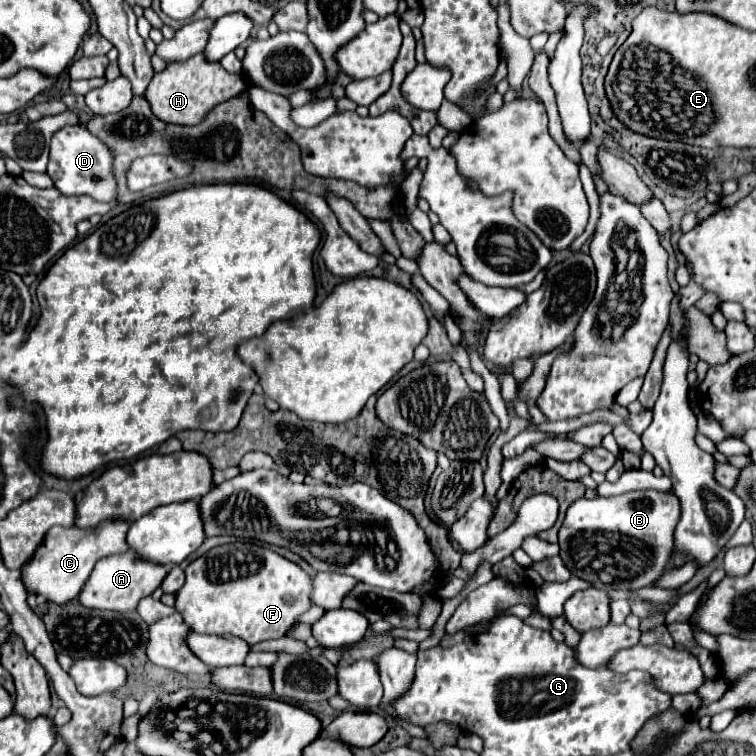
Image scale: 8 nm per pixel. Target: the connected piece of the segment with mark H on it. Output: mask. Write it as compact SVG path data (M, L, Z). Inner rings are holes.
M197 54L187 62L173 62L173 66L167 66L161 74L155 74L151 84L147 86L145 100L159 120L177 126L197 126L217 104L233 98L247 88L247 78L239 74L229 74L219 62L207 62L203 54Z

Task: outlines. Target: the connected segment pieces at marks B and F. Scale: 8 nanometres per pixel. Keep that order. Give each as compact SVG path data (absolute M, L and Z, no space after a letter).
M635 490L613 498L595 496L591 500L577 500L569 506L565 522L559 530L561 560L577 578L591 582L601 590L637 590L655 582L669 564L673 552L673 532L681 518L679 498L673 492L659 490Z
M249 542L223 544L185 568L187 580L175 594L175 608L193 632L233 634L249 646L281 638L311 608L311 578L283 556Z

